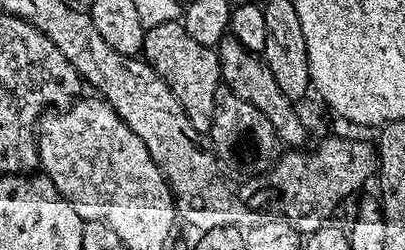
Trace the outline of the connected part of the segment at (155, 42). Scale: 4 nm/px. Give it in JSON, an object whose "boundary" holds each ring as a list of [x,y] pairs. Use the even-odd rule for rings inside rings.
{"boundary":[[[174,21],[155,25],[146,30],[143,58],[173,90],[194,128],[206,133],[212,132],[215,97],[218,87],[223,83],[216,50],[195,41],[189,35],[183,22]]]}

